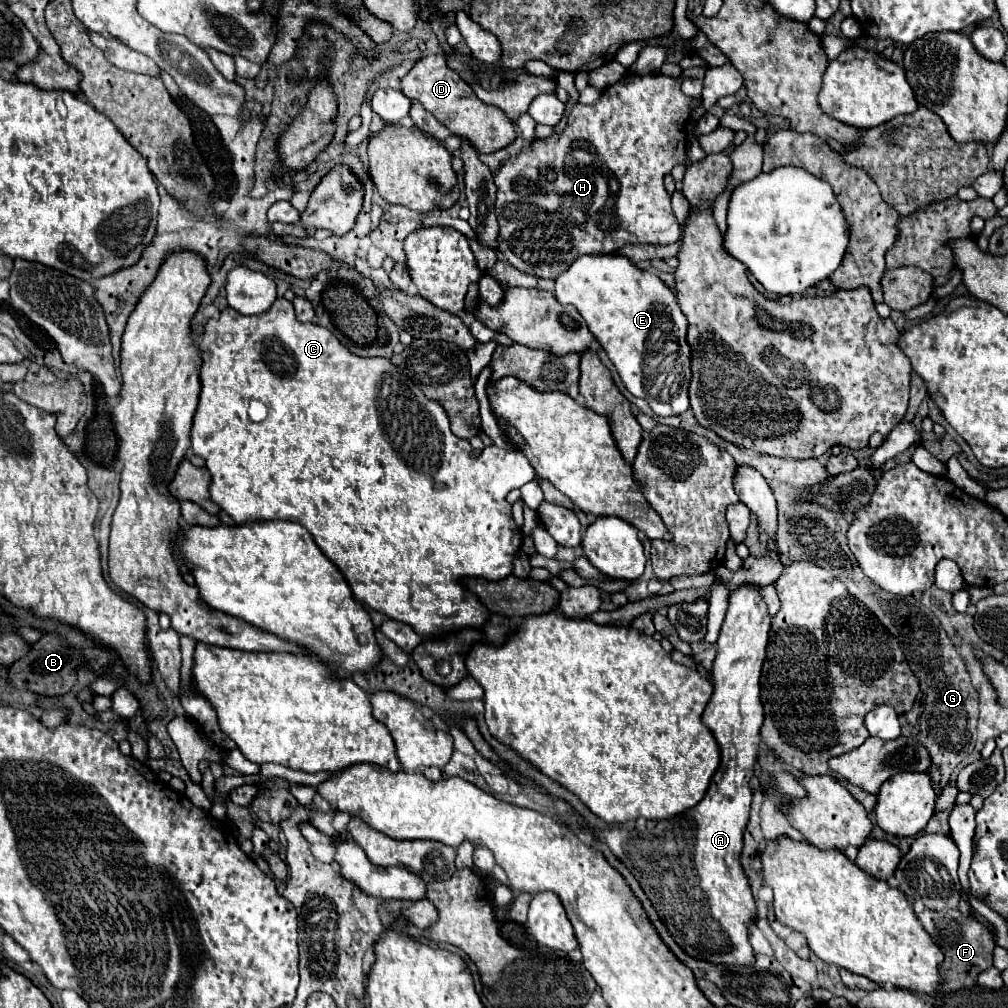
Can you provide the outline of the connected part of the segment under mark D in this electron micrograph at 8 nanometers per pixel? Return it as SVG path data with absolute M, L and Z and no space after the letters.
M427 55L415 63L409 75L401 81L401 91L409 99L417 99L423 107L433 113L451 133L463 135L479 153L495 153L507 145L511 145L517 137L513 121L501 113L497 107L481 103L473 89L457 75L451 67L447 67L447 59L443 55Z

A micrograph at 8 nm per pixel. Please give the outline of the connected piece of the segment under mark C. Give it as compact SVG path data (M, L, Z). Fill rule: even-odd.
M277 297L267 313L245 317L231 307L225 307L219 313L219 319L207 319L203 341L199 345L201 351L201 405L195 411L195 419L191 428L191 449L195 455L207 461L207 469L211 473L209 495L211 499L233 517L237 525L247 525L255 521L275 521L287 519L301 523L311 535L315 535L315 543L319 549L341 569L345 575L353 597L371 609L411 625L419 635L439 635L451 629L461 627L481 627L489 613L487 609L465 591L457 579L461 577L483 577L483 579L505 579L511 575L511 563L515 553L521 547L521 531L513 521L511 503L507 503L507 493L515 487L525 485L529 479L535 479L535 471L529 461L519 451L505 451L495 445L487 446L473 460L473 447L469 441L459 439L451 433L449 417L441 403L433 399L425 399L421 389L407 381L399 367L395 367L385 357L359 357L353 355L329 329L315 323L301 323L293 311L293 303L285 297ZM251 399L259 399L267 407L267 419L261 423L253 423L247 415L247 407Z

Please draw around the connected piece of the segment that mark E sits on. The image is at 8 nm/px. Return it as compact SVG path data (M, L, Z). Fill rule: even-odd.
M583 255L555 279L555 299L571 303L585 319L591 333L607 351L621 381L635 395L649 403L655 415L681 415L689 411L691 347L685 341L689 321L681 313L677 297L657 275L641 271L625 255Z

